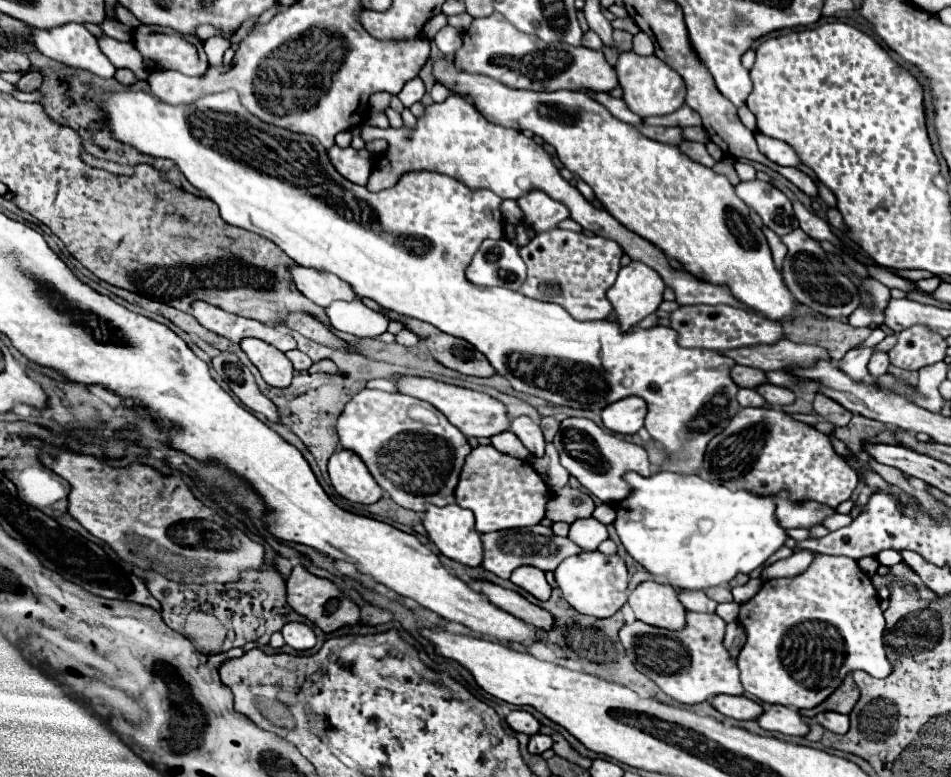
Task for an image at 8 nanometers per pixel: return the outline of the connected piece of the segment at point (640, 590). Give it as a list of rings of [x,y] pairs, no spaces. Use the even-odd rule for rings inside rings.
[[[642,582],[628,596],[628,604],[636,618],[644,624],[664,630],[682,630],[686,624],[686,610],[682,610],[678,594],[672,586]]]

